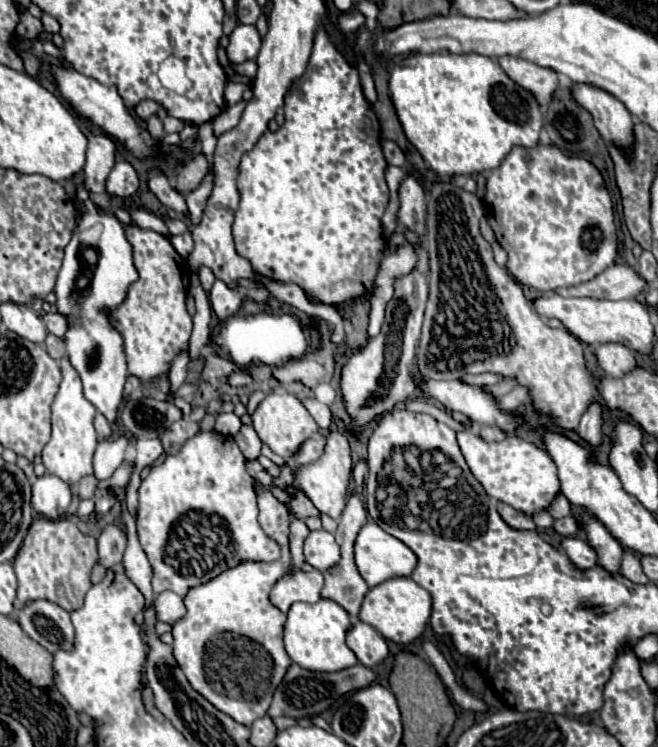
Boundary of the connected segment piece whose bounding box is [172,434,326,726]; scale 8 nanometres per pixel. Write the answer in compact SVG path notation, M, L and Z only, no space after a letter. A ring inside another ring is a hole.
M316 434L314 438L304 440L296 450L296 454L292 454L286 460L286 464L278 466L280 476L274 476L272 484L284 490L286 494L288 488L294 490L294 494L288 494L290 496L288 504L282 504L258 480L254 482L260 510L258 514L260 526L280 546L282 556L274 562L250 562L250 560L240 562L238 566L224 570L210 582L190 588L184 596L186 614L172 628L174 658L178 660L182 672L186 674L194 690L198 690L218 710L226 712L244 726L250 726L256 718L266 716L268 706L272 702L272 694L276 686L282 682L288 666L292 664L290 656L282 646L282 626L286 622L286 616L268 600L268 594L274 582L282 578L292 566L288 548L290 520L292 518L306 520L308 516L320 516L310 498L294 486L294 470L298 466L316 462L324 454L324 446L326 438L322 434Z

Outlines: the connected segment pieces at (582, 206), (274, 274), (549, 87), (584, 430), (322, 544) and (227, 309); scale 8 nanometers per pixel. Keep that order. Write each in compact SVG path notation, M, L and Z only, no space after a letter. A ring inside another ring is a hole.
M514 146L514 150L510 150L502 164L488 174L482 204L496 240L508 254L506 270L522 286L530 286L546 294L556 288L568 288L580 282L588 282L614 264L614 258L618 254L618 240L612 200L604 186L602 174L584 158L566 156L556 146Z
M318 30L314 38L312 56L304 74L298 80L294 80L292 88L284 96L284 124L276 132L262 134L260 140L254 144L254 148L246 152L240 160L238 178L236 178L240 204L238 204L238 210L234 212L234 224L232 224L236 252L252 264L252 270L256 274L266 276L280 284L298 284L308 298L314 298L320 304L340 310L348 300L358 300L362 296L368 296L374 290L374 280L376 280L376 274L380 270L380 260L384 258L384 250L386 250L386 240L382 236L382 214L388 206L388 186L384 180L386 166L388 164L380 148L380 124L372 106L366 102L362 94L358 70L352 68L352 64L334 48L334 44L326 38L324 30Z
M502 56L498 58L498 64L518 86L532 92L540 106L552 102L554 90L558 86L558 74L554 70L542 68L538 64L532 64L516 56Z
M590 402L590 406L586 408L580 426L578 426L578 434L582 440L586 440L592 448L598 448L602 444L602 420L604 418L604 406L600 402Z
M326 530L310 532L310 536L304 542L304 556L312 568L324 572L338 562L340 546L336 544L334 536Z
M216 278L208 298L210 298L210 306L216 312L216 316L220 320L226 320L226 318L230 318L230 314L238 312L240 302L244 298L258 298L258 302L266 302L266 298L270 298L270 294L264 290L264 286L256 286L246 280L240 282L236 288L230 288L226 282Z

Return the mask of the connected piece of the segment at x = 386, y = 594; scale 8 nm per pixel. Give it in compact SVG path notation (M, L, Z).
M390 578L378 584L376 588L368 590L360 608L360 620L374 626L384 638L396 644L410 644L424 634L426 624L430 620L430 612L432 612L432 598L428 590L424 590L412 578Z

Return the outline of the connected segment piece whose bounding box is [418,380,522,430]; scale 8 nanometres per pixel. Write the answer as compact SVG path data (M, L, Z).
M420 380L424 396L442 402L452 412L462 412L474 424L490 424L500 430L516 430L520 418L500 412L496 402L482 390L482 386L468 386L460 380Z

